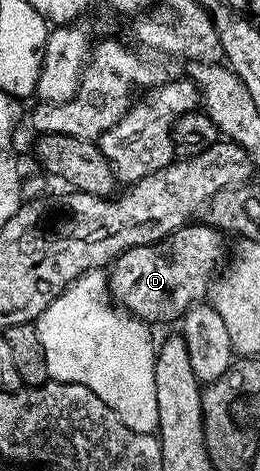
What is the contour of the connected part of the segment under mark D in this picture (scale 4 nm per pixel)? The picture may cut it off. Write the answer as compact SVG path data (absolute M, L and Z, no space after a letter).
M188 223L177 231L165 235L160 241L138 245L120 253L109 266L107 287L116 305L127 310L133 317L148 323L155 321L178 322L192 305L202 302L212 292L213 282L220 272L228 252L224 234L211 225Z

